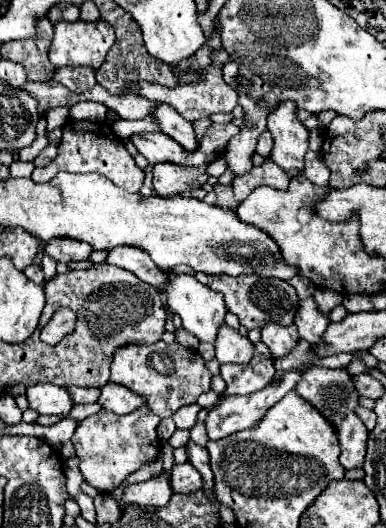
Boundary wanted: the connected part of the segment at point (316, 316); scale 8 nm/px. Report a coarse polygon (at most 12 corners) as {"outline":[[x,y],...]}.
{"outline":[[300,300],[294,324],[310,344],[322,340],[328,314],[316,300]]}

